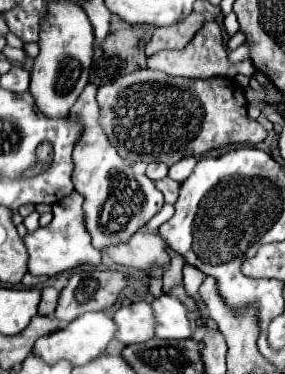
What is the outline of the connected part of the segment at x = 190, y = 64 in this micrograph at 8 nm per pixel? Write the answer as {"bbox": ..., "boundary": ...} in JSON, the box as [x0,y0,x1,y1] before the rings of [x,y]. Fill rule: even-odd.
{"bbox":[147,20,256,78],"boundary":[[[207,20],[199,34],[195,34],[195,38],[183,48],[183,50],[163,50],[151,58],[147,58],[147,68],[151,70],[159,70],[171,76],[183,76],[183,78],[211,78],[211,76],[235,76],[235,74],[243,74],[252,76],[256,71],[251,60],[248,60],[248,66],[242,63],[232,65],[227,60],[227,48],[223,44],[223,36],[221,36],[221,28],[215,20]]]}

